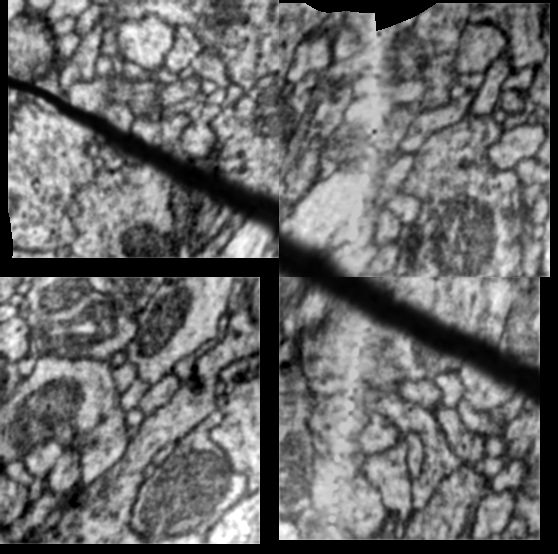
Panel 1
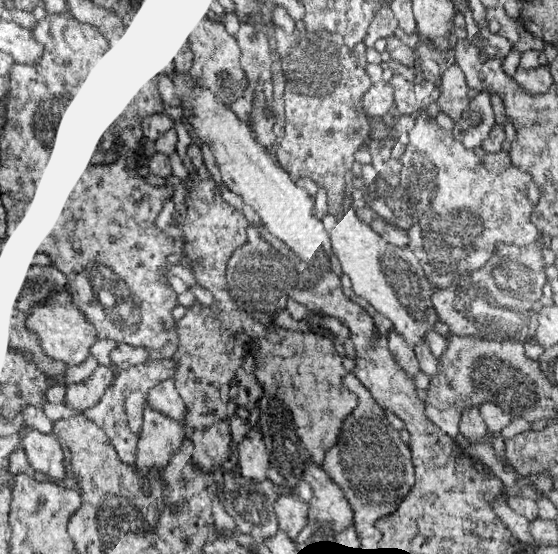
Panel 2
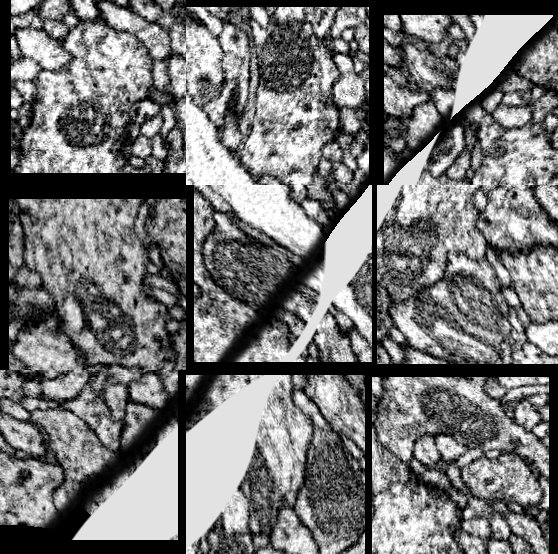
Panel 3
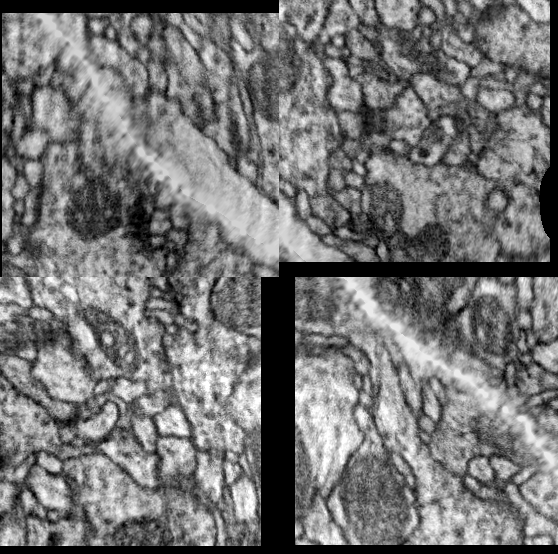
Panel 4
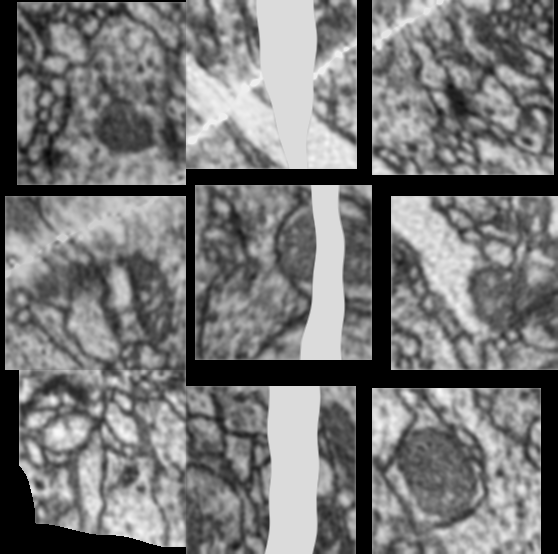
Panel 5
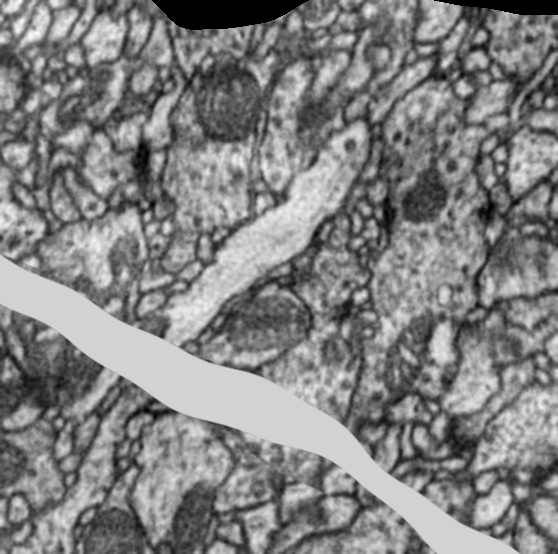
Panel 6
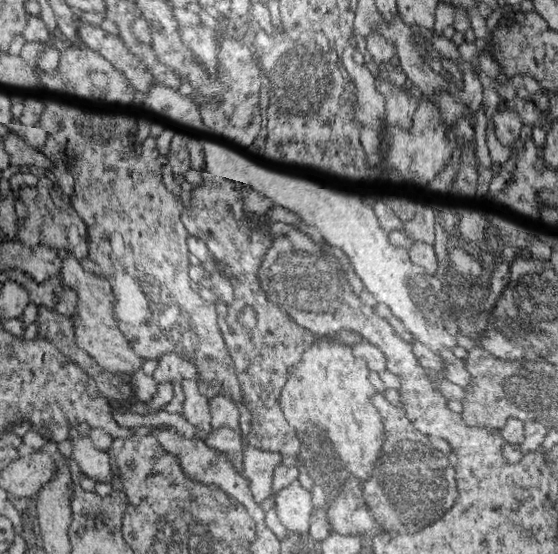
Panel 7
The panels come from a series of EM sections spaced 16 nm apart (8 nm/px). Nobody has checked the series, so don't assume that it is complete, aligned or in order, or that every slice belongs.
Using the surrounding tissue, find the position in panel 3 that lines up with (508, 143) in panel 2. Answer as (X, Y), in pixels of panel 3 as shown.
(472, 171)

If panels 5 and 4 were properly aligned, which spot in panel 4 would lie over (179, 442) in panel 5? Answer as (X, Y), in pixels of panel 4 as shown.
(115, 495)

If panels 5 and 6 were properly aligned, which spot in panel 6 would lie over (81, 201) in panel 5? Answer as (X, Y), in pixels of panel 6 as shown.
(453, 250)

